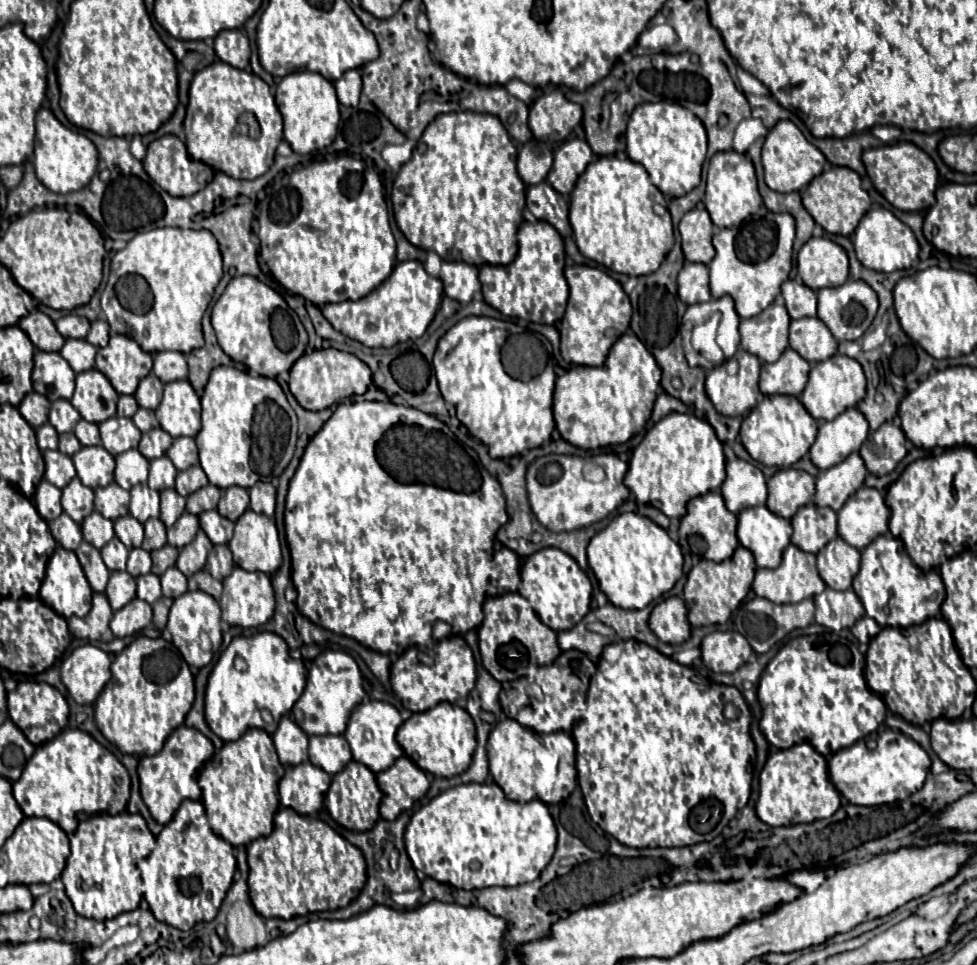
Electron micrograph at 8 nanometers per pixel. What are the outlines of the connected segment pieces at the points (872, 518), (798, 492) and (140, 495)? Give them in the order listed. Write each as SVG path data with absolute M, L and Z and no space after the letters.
M862 486L838 512L838 536L854 548L866 548L876 536L888 532L890 508L876 488Z
M796 468L778 470L768 480L768 510L782 516L792 518L798 508L808 506L814 500L814 478Z
M138 484L130 490L132 500L130 500L130 514L138 520L138 522L146 522L150 518L158 518L158 510L160 510L160 498L158 492L148 488L146 484Z

